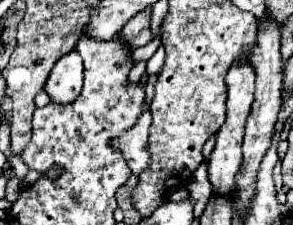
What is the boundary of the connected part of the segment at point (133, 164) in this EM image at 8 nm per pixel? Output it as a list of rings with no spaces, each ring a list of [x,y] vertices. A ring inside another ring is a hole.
[[[144,107],[134,129],[130,129],[130,133],[124,133],[122,137],[118,137],[118,141],[114,141],[114,145],[118,145],[118,149],[122,151],[126,163],[134,175],[140,175],[150,165],[150,155],[148,155],[150,121],[152,121],[150,111]]]

